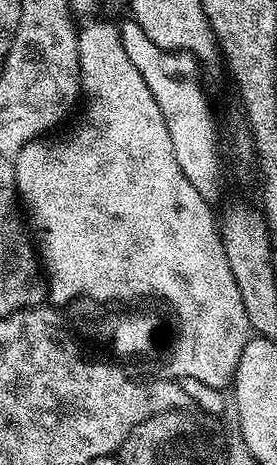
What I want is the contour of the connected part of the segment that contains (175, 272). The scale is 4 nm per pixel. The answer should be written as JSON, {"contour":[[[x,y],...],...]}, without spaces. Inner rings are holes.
{"contour":[[[110,22],[88,23],[86,27],[78,30],[78,51],[81,97],[84,99],[81,107],[82,119],[63,138],[58,138],[55,142],[50,136],[34,138],[24,144],[24,148],[20,148],[20,156],[16,156],[16,184],[20,206],[28,219],[41,265],[45,267],[44,277],[48,283],[49,301],[57,307],[61,302],[66,302],[70,294],[94,294],[94,298],[126,298],[126,294],[142,294],[142,290],[158,290],[158,294],[166,294],[166,298],[170,298],[170,302],[178,306],[178,314],[182,314],[182,342],[178,342],[178,354],[174,354],[174,362],[170,362],[170,378],[179,380],[182,377],[191,377],[216,390],[225,391],[234,381],[236,364],[240,364],[240,352],[244,352],[244,344],[252,336],[252,331],[248,316],[244,312],[244,300],[240,300],[240,288],[236,288],[232,268],[228,268],[228,256],[224,252],[219,219],[216,214],[214,218],[210,211],[211,203],[208,199],[200,196],[188,176],[180,172],[180,164],[172,152],[168,124],[164,124],[164,116],[156,104],[156,96],[152,96],[148,84],[144,84],[144,76],[140,76],[136,64],[132,64],[128,57],[128,52],[124,52],[121,29]]]}

